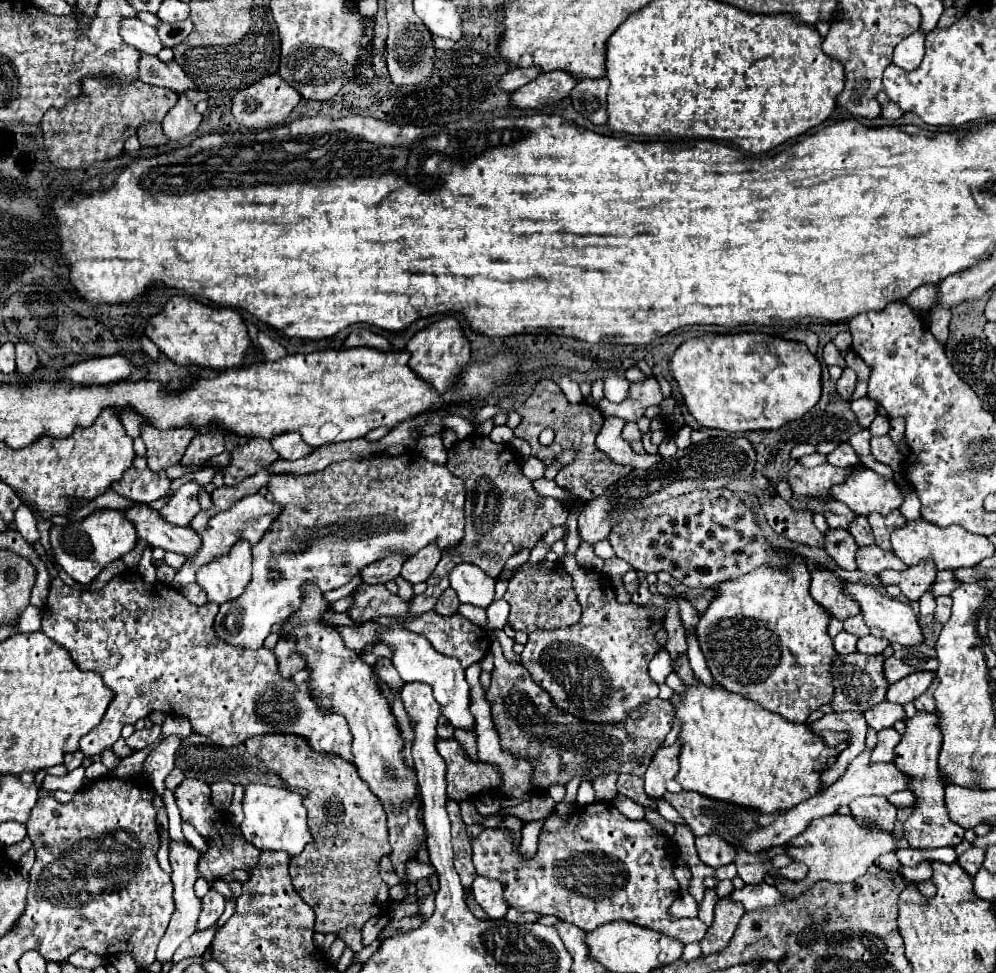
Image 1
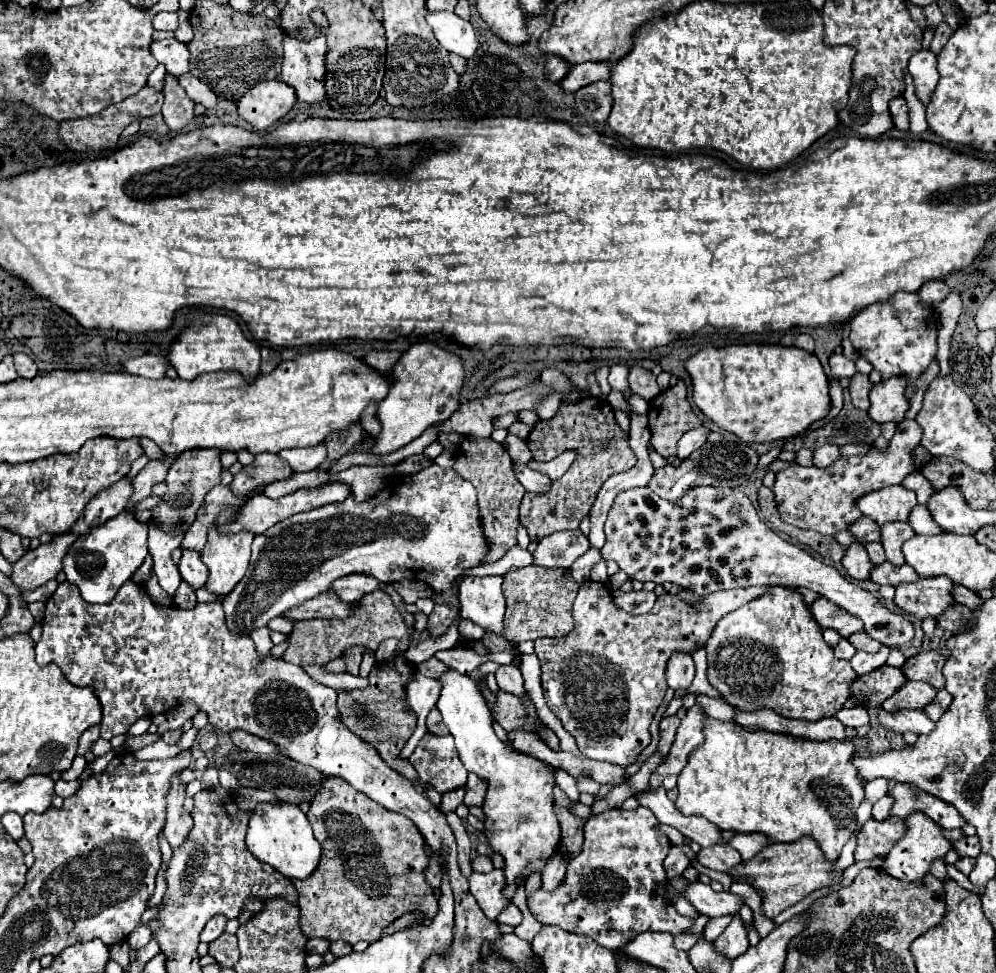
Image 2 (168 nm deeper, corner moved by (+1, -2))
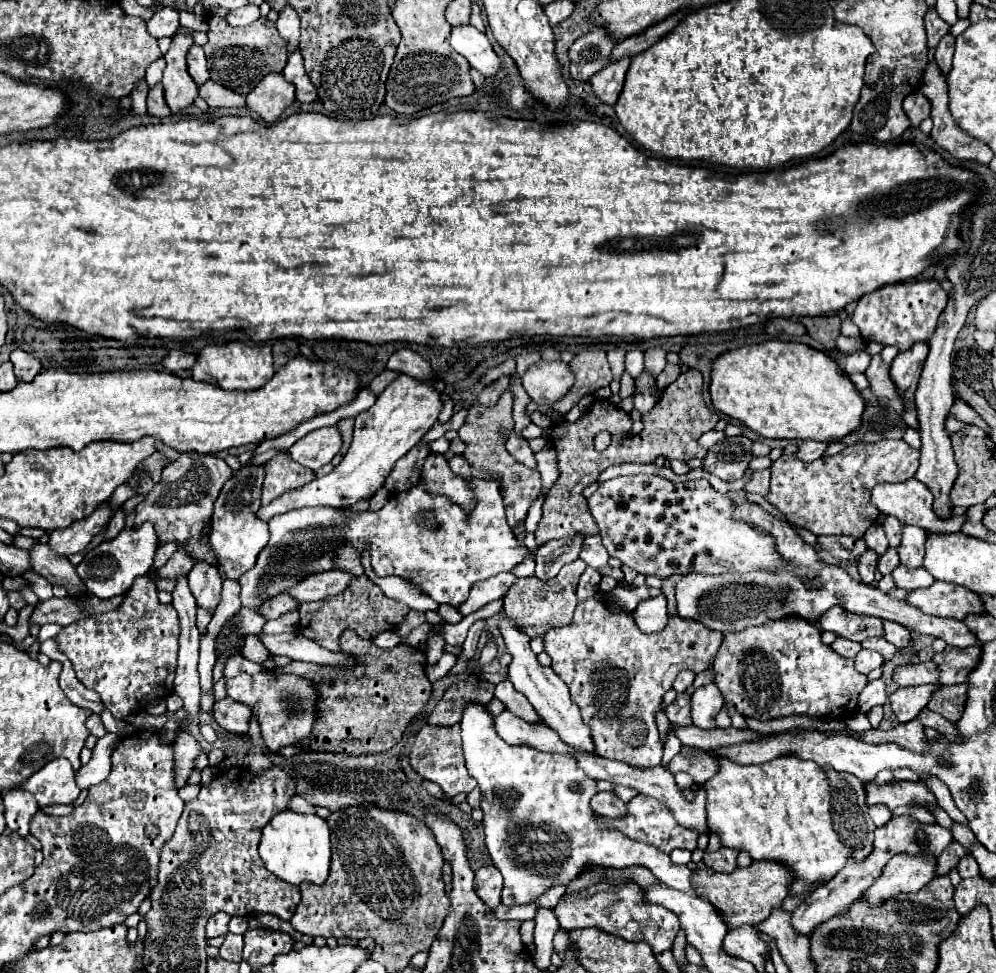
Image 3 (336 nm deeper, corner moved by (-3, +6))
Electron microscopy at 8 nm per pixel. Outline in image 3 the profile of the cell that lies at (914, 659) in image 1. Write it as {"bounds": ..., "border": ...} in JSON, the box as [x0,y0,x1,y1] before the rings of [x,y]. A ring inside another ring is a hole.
{"bounds":[932,646,980,686],"border":[[[946,646],[944,652],[934,654],[932,662],[940,666],[940,686],[966,682],[966,676],[972,670],[972,666],[978,664],[978,658],[980,658],[980,646],[970,648]]]}

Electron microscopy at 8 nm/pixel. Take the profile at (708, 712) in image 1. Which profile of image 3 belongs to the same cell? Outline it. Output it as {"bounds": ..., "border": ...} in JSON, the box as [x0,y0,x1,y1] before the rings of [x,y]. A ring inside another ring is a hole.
{"bounds":[702,754,876,894],"border":[[[794,754],[780,756],[764,764],[738,764],[730,758],[716,758],[716,762],[716,776],[702,784],[706,790],[710,832],[720,836],[722,846],[746,850],[754,860],[780,860],[792,866],[792,894],[804,894],[814,882],[824,884],[836,876],[840,868],[844,868],[850,856],[862,860],[870,854],[876,826],[868,816],[868,804],[864,802],[864,782],[852,778],[852,774],[818,766],[816,762],[802,760]]]}

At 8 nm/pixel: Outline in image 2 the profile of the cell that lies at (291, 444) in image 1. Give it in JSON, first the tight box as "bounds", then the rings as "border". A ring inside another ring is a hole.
{"bounds":[280,444,326,472],"border":[[[320,444],[320,446],[308,446],[304,450],[284,450],[280,452],[280,458],[284,458],[296,472],[310,472],[324,462],[326,446]]]}

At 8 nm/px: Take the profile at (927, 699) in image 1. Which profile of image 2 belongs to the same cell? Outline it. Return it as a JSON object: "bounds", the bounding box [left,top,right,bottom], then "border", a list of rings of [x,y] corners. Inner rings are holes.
{"bounds":[924,690,952,722],"border":[[[938,690],[936,698],[934,698],[926,708],[924,708],[924,712],[928,714],[928,718],[930,718],[930,720],[938,722],[938,720],[940,720],[940,716],[948,710],[950,702],[952,702],[952,696],[950,696],[946,690]]]}

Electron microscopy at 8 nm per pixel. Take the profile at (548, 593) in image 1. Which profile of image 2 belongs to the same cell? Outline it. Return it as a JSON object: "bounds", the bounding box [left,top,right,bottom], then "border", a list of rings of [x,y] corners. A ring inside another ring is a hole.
{"bounds":[504,566,580,642],"border":[[[526,566],[510,570],[504,576],[504,598],[506,598],[506,628],[504,636],[512,642],[536,640],[536,638],[558,638],[572,630],[572,602],[578,594],[580,584],[572,578],[570,570],[540,570],[538,566]]]}

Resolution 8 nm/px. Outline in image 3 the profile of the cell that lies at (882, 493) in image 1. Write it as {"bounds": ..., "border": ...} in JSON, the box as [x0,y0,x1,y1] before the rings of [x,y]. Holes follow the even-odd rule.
{"bounds":[872,478,964,532],"border":[[[910,478],[906,482],[900,484],[880,484],[872,490],[872,504],[880,510],[880,514],[884,516],[894,516],[904,524],[912,524],[912,526],[920,526],[926,532],[958,532],[960,526],[964,524],[962,516],[956,518],[936,518],[934,510],[932,510],[932,492],[928,490],[928,486],[924,486],[922,482],[918,482],[916,478]]]}

